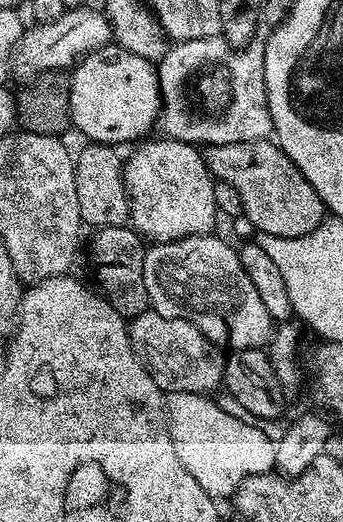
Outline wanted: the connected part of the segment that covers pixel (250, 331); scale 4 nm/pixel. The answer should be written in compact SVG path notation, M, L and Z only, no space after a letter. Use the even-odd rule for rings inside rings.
M214 235L189 236L183 240L163 243L158 276L167 294L179 300L194 315L191 316L192 322L207 341L215 345L227 344L230 348L258 348L272 336L268 306L264 306L260 290L256 290L240 252L238 256L232 245L225 244ZM188 260L194 260L196 266L188 266Z

